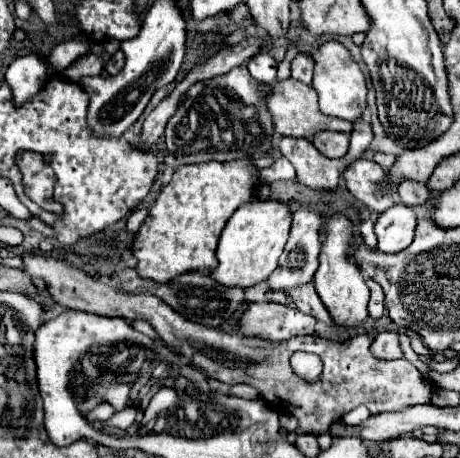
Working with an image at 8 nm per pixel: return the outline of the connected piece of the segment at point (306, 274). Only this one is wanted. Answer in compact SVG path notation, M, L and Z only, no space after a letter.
M300 208L294 214L294 222L292 222L292 230L290 230L290 238L286 242L286 248L280 256L278 268L274 270L274 274L270 274L268 278L268 286L272 290L288 290L288 288L296 288L300 284L306 284L312 280L314 272L318 270L318 256L320 256L320 244L322 244L322 226L324 226L324 216L322 212L314 210L314 208Z

